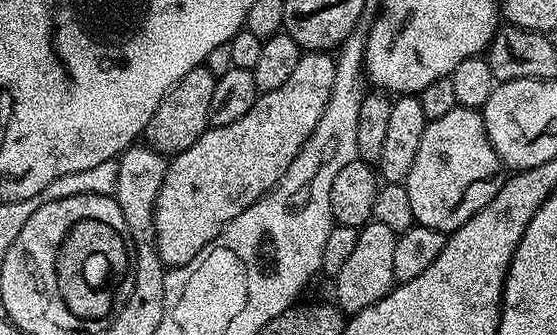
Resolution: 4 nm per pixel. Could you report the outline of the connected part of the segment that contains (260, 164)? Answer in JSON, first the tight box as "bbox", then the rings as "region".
{"bbox":[153,52,336,268],"region":[[[305,52],[287,82],[279,90],[260,93],[255,106],[239,122],[206,128],[192,146],[168,161],[153,215],[157,253],[166,266],[178,268],[191,262],[247,206],[266,196],[281,181],[287,166],[291,166],[315,126],[319,126],[319,118],[323,118],[336,65],[328,52]]]}

